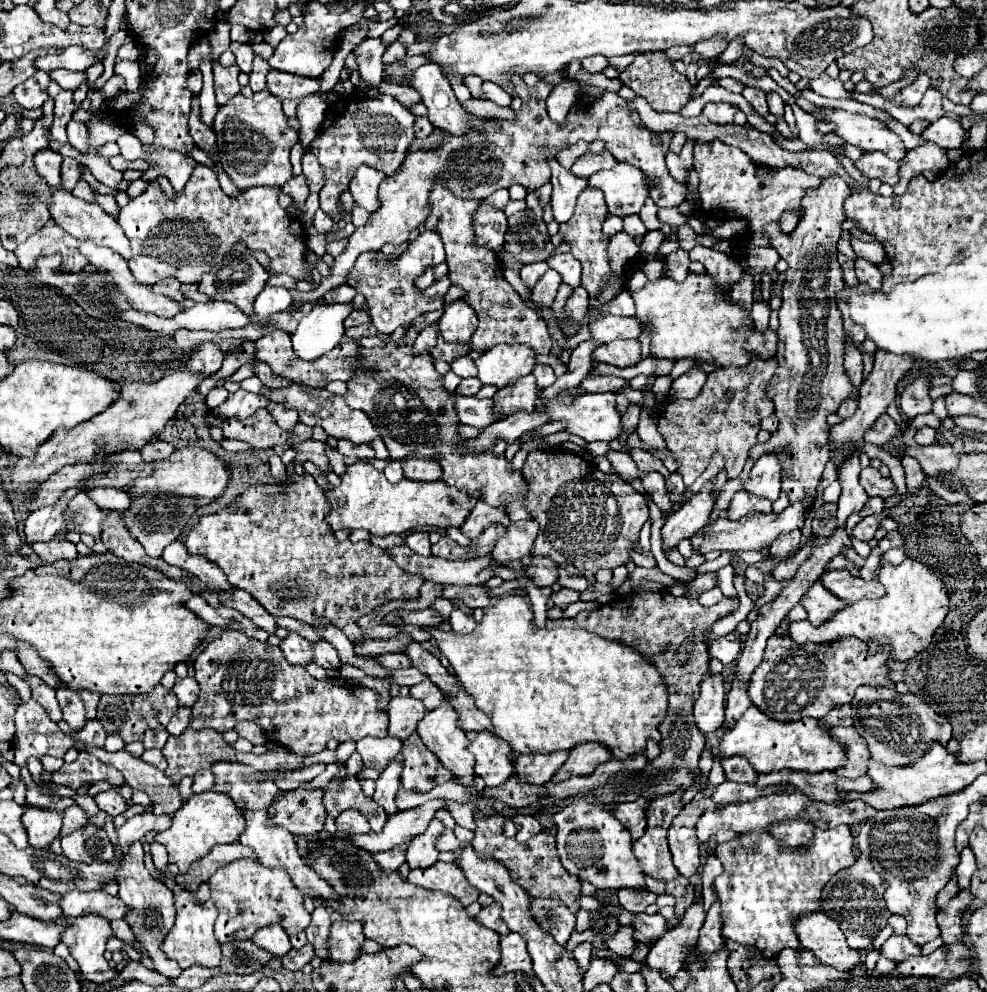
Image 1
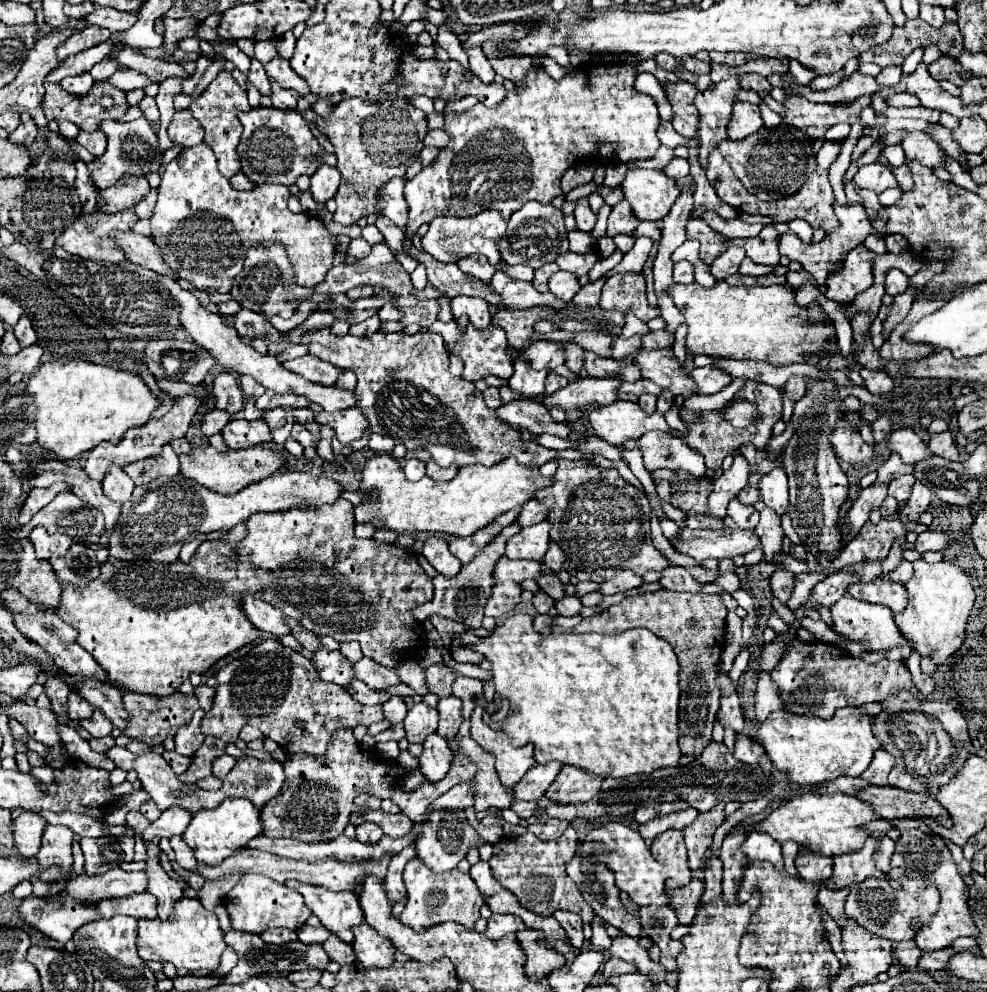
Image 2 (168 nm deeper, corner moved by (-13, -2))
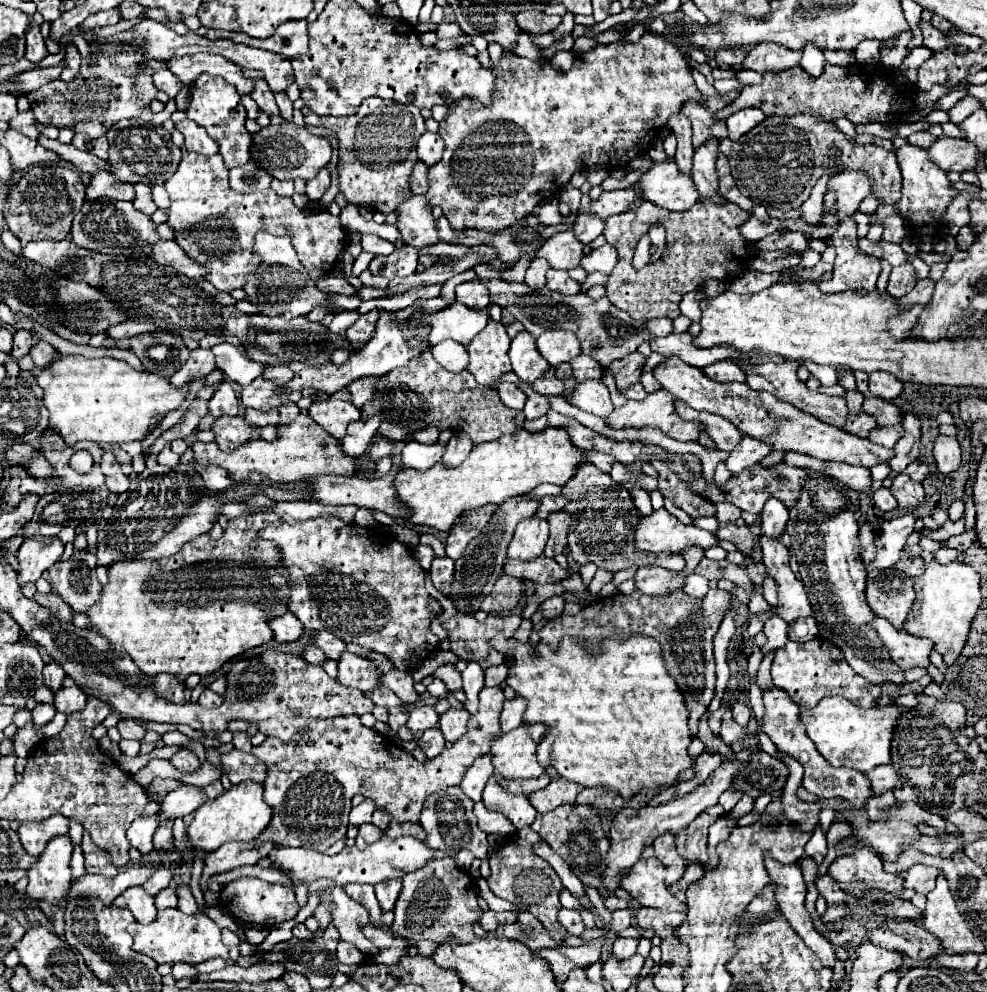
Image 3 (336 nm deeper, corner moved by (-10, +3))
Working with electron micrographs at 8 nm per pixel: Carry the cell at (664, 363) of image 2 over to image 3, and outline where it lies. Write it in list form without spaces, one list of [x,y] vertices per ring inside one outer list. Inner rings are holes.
[[[677,356],[665,358],[653,370],[653,376],[667,392],[671,392],[675,398],[687,402],[691,408],[705,410],[705,412],[727,418],[729,422],[739,426],[739,430],[743,430],[743,434],[767,442],[773,450],[793,450],[793,452],[803,452],[803,454],[809,454],[809,456],[815,456],[821,460],[835,460],[835,462],[845,462],[845,464],[865,466],[865,468],[881,464],[893,456],[893,450],[877,446],[877,444],[869,442],[867,438],[853,436],[831,424],[819,422],[811,414],[805,414],[791,404],[779,402],[777,398],[773,398],[773,394],[749,388],[745,382],[729,382],[729,384],[715,382],[715,380],[707,378],[699,368],[685,364]]]

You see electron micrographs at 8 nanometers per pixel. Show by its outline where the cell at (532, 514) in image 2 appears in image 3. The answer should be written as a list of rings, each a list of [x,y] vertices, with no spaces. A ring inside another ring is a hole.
[[[563,495],[545,496],[541,499],[539,510],[537,510],[537,518],[547,518],[549,514],[561,510],[569,500]]]

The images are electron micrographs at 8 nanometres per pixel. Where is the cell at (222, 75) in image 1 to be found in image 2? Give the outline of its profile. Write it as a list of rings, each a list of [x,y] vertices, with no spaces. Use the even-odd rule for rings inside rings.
[[[220,71],[218,77],[210,83],[210,87],[196,99],[190,103],[190,113],[202,123],[202,127],[206,129],[206,143],[212,147],[212,151],[216,153],[218,159],[218,169],[224,177],[232,177],[238,169],[240,169],[240,159],[236,153],[236,147],[240,143],[242,137],[242,125],[238,121],[238,113],[248,111],[248,97],[246,91],[240,89],[240,85],[232,79],[230,73]]]

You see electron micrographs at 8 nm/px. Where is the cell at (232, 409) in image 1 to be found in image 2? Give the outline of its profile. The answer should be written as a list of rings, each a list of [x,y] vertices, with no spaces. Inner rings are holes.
[[[266,391],[262,397],[256,399],[256,407],[258,409],[274,409],[274,407],[308,407],[308,399],[306,397],[298,397],[294,393],[286,393],[286,395],[278,395],[274,391]]]

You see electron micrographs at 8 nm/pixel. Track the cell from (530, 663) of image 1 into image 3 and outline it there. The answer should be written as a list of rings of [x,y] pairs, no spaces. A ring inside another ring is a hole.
[[[499,632],[491,640],[491,646],[505,654],[509,666],[505,684],[527,700],[523,724],[543,724],[547,728],[545,738],[537,746],[537,760],[543,768],[553,766],[571,782],[581,786],[605,786],[631,798],[643,788],[673,784],[681,770],[693,766],[693,760],[687,754],[691,734],[683,696],[679,694],[675,680],[667,674],[663,650],[655,638],[615,632],[599,642],[599,652],[589,652],[593,642],[587,638],[561,638],[557,650],[553,650],[545,642],[523,644],[515,638],[505,638],[503,632]]]

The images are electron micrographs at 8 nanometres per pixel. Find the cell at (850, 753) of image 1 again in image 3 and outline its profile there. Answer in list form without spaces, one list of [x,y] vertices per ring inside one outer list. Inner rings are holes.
[[[893,764],[875,766],[875,768],[869,770],[865,776],[871,780],[871,788],[873,788],[875,794],[885,792],[885,790],[893,790],[895,786],[901,786],[901,778],[897,776]]]

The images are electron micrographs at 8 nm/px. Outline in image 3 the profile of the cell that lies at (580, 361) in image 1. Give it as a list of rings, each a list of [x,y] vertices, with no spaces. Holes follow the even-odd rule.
[[[653,318],[647,322],[647,330],[653,338],[657,336],[663,336],[663,334],[669,334],[673,330],[673,322],[667,320],[667,318]]]

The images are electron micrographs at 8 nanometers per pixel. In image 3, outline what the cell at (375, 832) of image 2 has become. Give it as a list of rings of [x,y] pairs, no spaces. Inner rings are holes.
[[[361,824],[359,834],[357,834],[357,848],[367,848],[369,844],[377,842],[383,836],[383,830],[377,828],[375,824]]]

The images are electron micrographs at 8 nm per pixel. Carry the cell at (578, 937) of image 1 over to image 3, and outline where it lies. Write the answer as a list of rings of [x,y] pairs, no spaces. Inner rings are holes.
[[[564,887],[559,895],[559,899],[562,907],[572,909],[577,912],[585,910],[585,908],[579,903],[579,901]]]

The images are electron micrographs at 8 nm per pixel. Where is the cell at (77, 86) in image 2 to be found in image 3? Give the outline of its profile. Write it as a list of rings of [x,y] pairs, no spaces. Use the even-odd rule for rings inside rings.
[[[67,46],[67,52],[65,52],[65,68],[61,72],[61,80],[63,82],[71,82],[71,78],[77,78],[81,70],[81,54],[77,52],[75,46]]]

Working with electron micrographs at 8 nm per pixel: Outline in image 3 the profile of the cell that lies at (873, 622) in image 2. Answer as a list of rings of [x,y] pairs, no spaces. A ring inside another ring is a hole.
[[[875,616],[867,626],[877,632],[885,650],[889,652],[891,660],[897,666],[901,668],[913,668],[913,666],[927,668],[929,666],[929,654],[933,650],[931,640],[911,636],[903,630],[899,632],[887,618],[881,618],[881,616]]]

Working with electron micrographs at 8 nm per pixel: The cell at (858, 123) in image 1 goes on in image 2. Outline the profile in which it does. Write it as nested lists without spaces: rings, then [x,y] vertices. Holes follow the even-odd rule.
[[[922,131],[908,133],[908,137],[902,141],[902,147],[908,159],[918,159],[924,167],[930,167],[930,169],[944,167],[944,161],[948,157],[940,149],[940,145],[928,133],[922,133]]]

